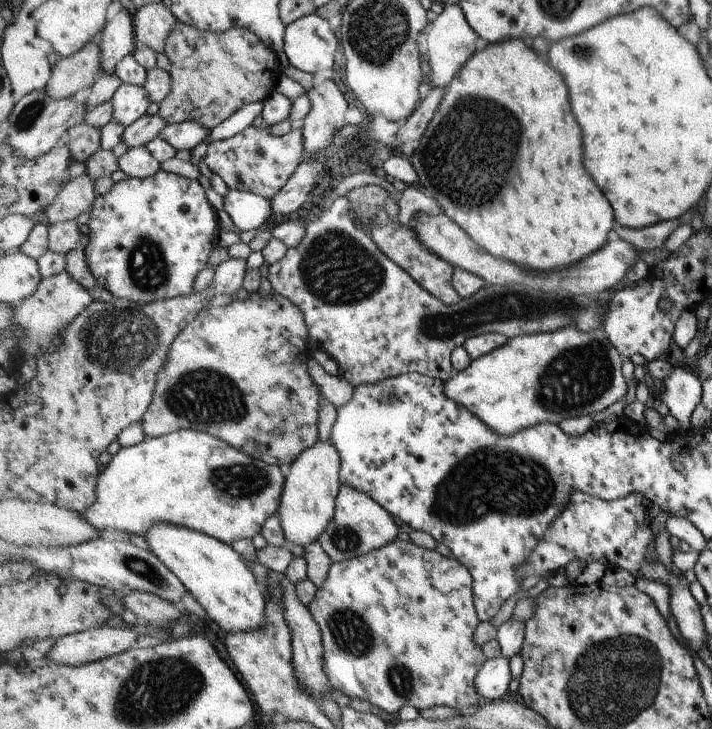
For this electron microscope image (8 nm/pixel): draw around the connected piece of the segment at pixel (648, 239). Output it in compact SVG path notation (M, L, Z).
M678 219L662 221L641 229L628 228L622 225L615 226L620 239L633 244L636 250L652 250L662 248L665 240L678 227Z

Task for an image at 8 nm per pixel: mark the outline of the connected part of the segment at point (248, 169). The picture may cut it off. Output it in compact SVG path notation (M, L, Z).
M250 125L228 140L210 142L206 163L210 170L222 176L229 189L248 191L271 199L288 184L289 178L301 164L304 150L304 132L299 125L289 133L283 132L278 136L272 134L265 125Z

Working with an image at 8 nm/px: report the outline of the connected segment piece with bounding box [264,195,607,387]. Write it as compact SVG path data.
M346 195L336 197L332 206L323 209L317 220L304 225L305 233L300 244L287 249L280 262L265 266L264 275L270 280L274 293L289 298L305 314L311 342L332 356L338 364L337 376L347 379L355 387L408 373L448 380L454 376L452 354L468 338L476 335L503 333L511 338L569 326L589 331L602 322L607 302L598 300L596 295L575 295L567 290L545 293L521 284L486 285L455 305L443 303L384 255L373 238L358 228L351 205Z

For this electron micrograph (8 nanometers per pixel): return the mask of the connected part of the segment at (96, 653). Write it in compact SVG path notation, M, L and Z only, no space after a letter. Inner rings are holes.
M98 627L60 638L48 652L61 665L82 666L98 662L134 648L140 634L133 627Z

